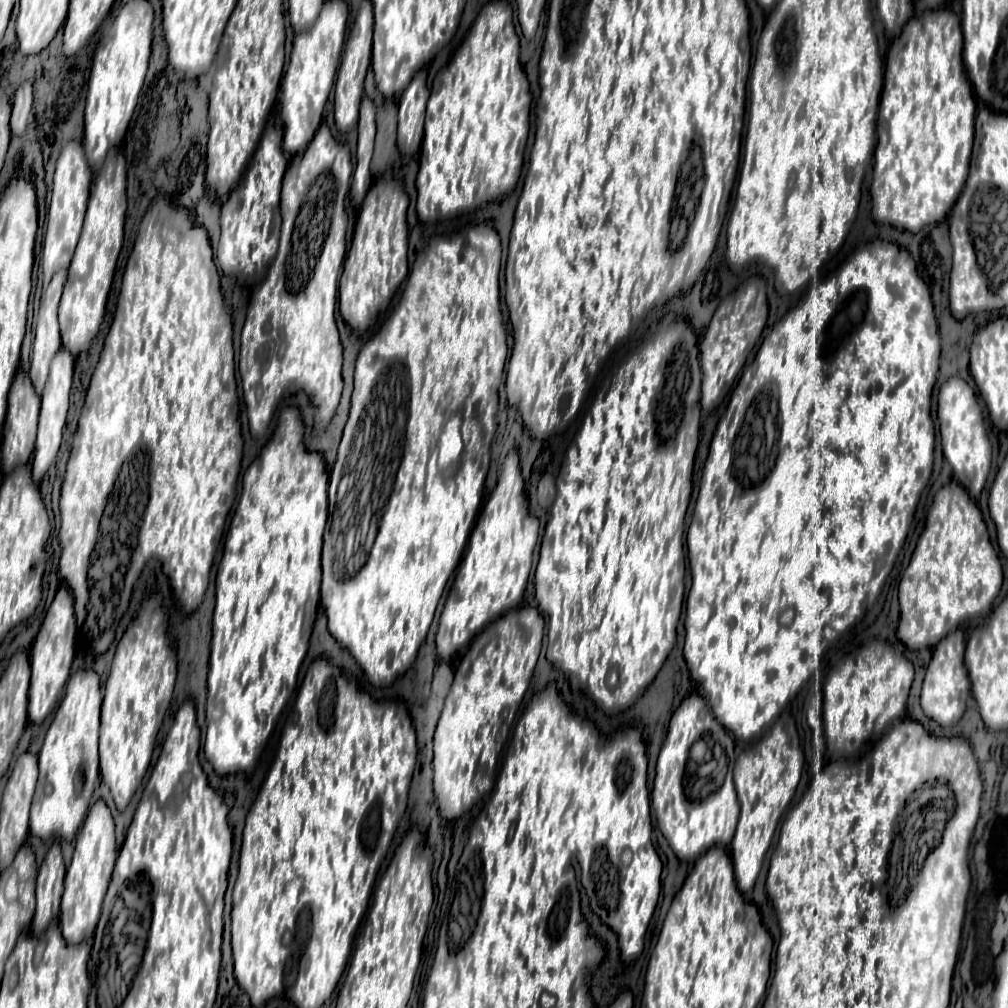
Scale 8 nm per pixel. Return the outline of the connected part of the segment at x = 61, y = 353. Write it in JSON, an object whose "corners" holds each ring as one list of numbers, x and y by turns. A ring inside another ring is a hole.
{"corners":[[59,349,57,355,51,361,49,367,49,377,41,395,41,413,39,413,39,431,37,431,37,441,35,441,35,453,33,453,33,479,41,481,41,477,47,473,49,465,55,461,59,445,61,445,61,435,67,419,67,409,69,409,69,391,71,391,71,381,73,381,73,355,67,349]]}

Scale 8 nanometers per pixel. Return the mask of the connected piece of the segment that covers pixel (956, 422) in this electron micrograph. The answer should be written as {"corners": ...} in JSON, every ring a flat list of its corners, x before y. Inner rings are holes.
{"corners":[[951,377,941,385,939,391,939,431,943,457,953,469,953,481,967,489,967,493,977,499,987,483,991,469,991,443,983,425,983,413,977,403,975,391,961,377]]}

